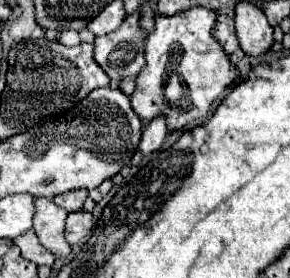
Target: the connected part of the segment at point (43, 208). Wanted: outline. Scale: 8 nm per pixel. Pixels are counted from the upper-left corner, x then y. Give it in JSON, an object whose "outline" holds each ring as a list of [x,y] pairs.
{"outline":[[[36,198],[34,200],[36,212],[34,212],[34,232],[40,238],[40,242],[58,256],[70,254],[70,244],[64,240],[64,220],[68,216],[66,210],[58,208],[48,198]]]}

